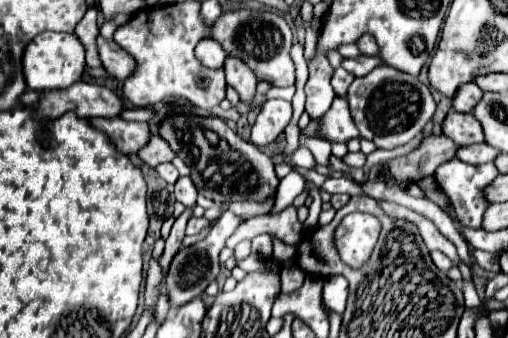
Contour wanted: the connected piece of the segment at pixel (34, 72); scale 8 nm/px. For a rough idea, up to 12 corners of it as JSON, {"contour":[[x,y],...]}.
{"contour":[[44,31],[24,51],[26,85],[66,89],[86,51],[72,33]]}

